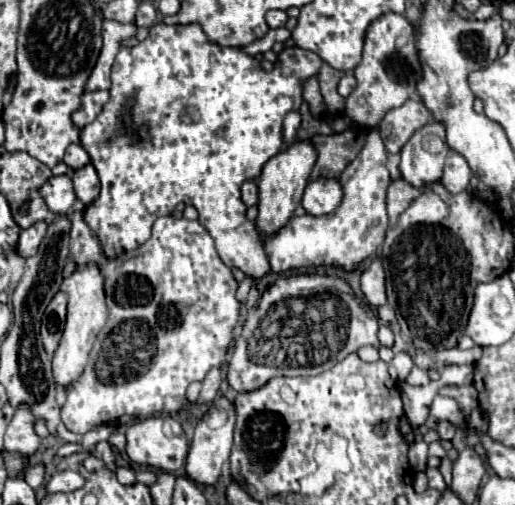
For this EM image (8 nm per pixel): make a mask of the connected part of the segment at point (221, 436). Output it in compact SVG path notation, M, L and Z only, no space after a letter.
M219 398L195 428L195 436L193 436L193 442L191 442L191 448L187 454L187 464L185 464L187 476L193 482L197 482L201 486L213 486L219 480L223 462L229 458L229 452L231 452L233 426L235 426L233 404L227 398Z

